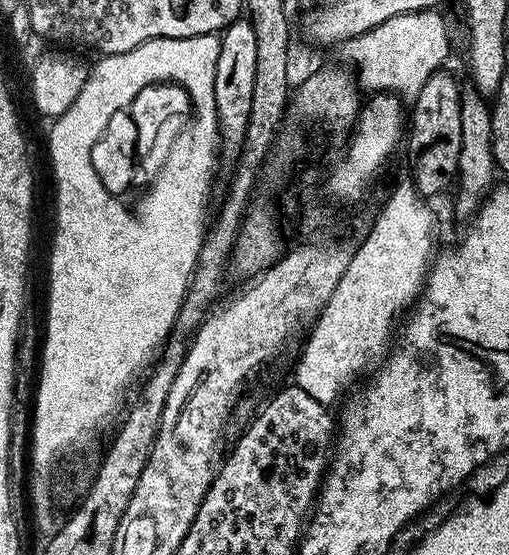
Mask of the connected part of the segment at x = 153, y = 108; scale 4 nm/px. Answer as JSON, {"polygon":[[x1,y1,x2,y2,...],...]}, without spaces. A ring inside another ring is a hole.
{"polygon":[[154,82,154,86,150,88,152,92,150,92,150,96,154,96,154,98,150,98,150,104,146,102,146,104,142,104,140,106,140,100,138,98,130,98,120,110,124,110,124,116,132,122,132,126,134,126,134,134,130,136,130,134,126,134,126,138,130,138,130,140,134,140,132,144,134,144,134,148,132,148,132,152,130,152,130,168,132,168,132,176,128,176,126,178,126,182,124,182,124,192,152,192,154,190,154,184,158,182,156,180,156,176,150,176,148,174,148,168,146,168,146,160,148,160,148,156,152,154,152,150,156,148,156,146,160,146,160,136,162,136,162,142,164,142,164,152,168,152,166,148,168,148,168,142,174,146,174,142,178,142,178,136,180,134,184,134,184,132,188,132,190,128,194,128,196,126,196,114,194,114,194,110,196,110,196,104,194,104,194,98,192,96,188,96,188,84,184,84,184,82,172,82,172,84,176,84,174,86,174,90,178,90,180,94,186,94,186,96,168,96,168,90,166,88,170,88,170,82],[166,90,166,100,164,100,164,104,162,104,162,100,160,100,160,92,164,92]]}

